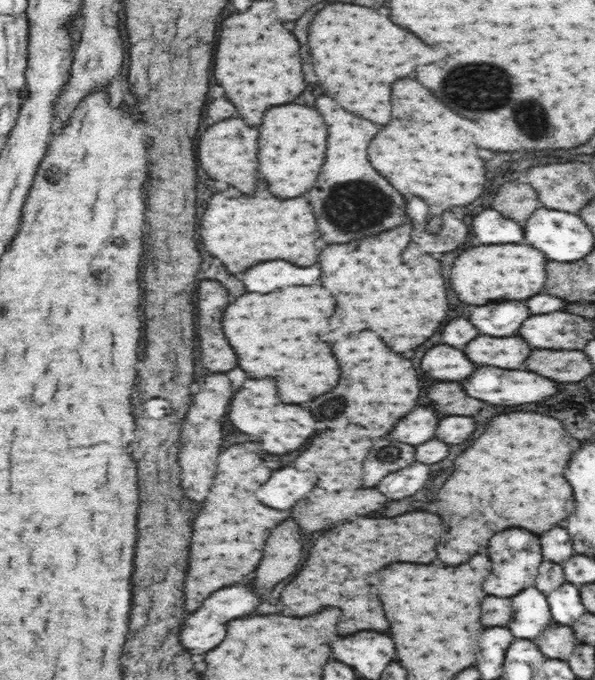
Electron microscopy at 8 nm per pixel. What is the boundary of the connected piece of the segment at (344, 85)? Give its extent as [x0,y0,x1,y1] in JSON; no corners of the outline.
[308,4,444,124]

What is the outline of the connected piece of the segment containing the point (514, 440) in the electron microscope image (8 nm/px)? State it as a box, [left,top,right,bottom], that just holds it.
[436,412,578,566]

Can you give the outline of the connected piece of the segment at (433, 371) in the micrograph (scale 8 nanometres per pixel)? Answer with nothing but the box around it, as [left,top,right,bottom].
[420,346,474,382]

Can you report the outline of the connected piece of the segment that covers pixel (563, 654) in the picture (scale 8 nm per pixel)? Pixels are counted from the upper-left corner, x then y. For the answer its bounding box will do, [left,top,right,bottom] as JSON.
[533,623,578,661]

